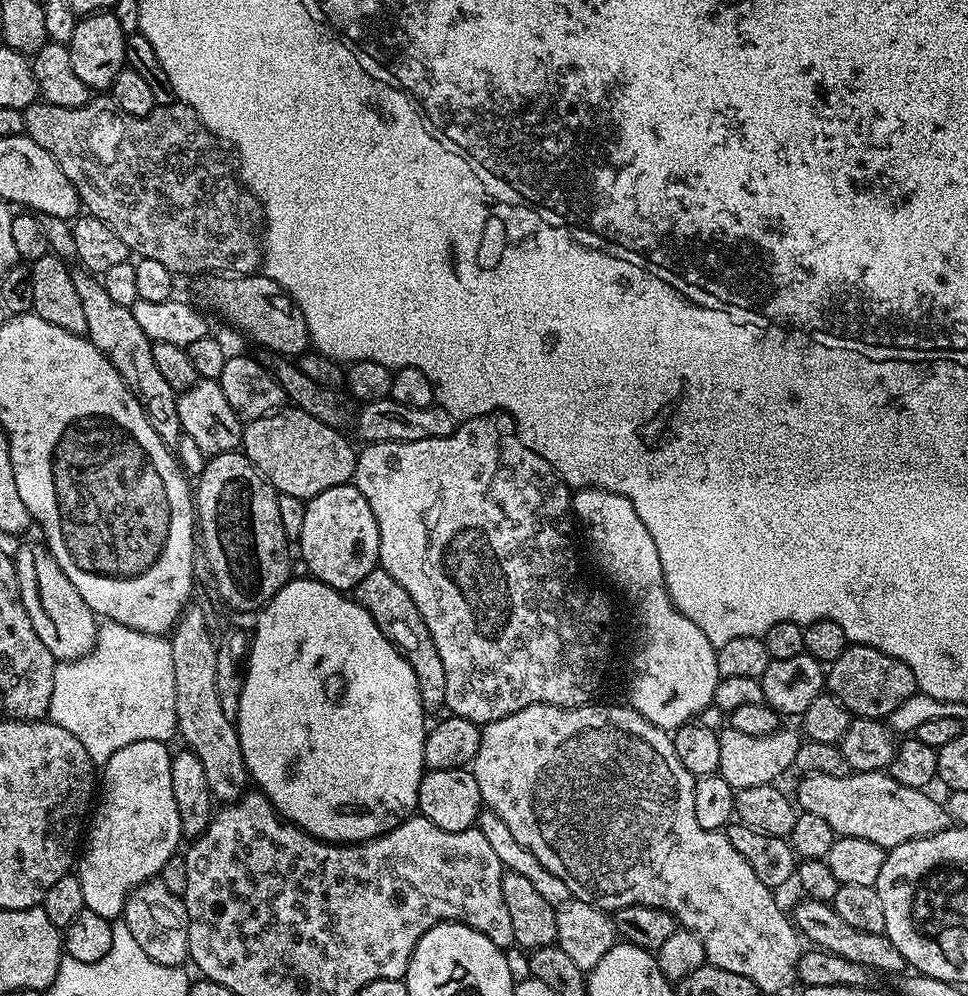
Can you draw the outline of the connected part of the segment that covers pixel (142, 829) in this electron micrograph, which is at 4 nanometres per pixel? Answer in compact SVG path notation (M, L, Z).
M134 741L128 746L124 746L119 749L106 764L103 765L102 771L102 788L104 784L104 793L99 793L98 804L100 800L100 813L96 817L91 817L90 823L86 828L86 839L82 844L82 851L78 856L78 868L80 864L80 870L78 870L78 877L82 886L82 898L84 899L84 906L87 911L94 914L102 914L102 918L106 918L110 921L115 921L117 917L124 911L124 903L126 898L133 890L140 884L145 884L147 880L154 880L159 877L160 871L166 866L166 862L170 862L170 858L177 855L178 849L176 848L182 841L182 833L180 830L180 819L178 818L178 802L174 802L174 786L170 782L170 766L172 765L173 753L168 752L169 745L162 741Z

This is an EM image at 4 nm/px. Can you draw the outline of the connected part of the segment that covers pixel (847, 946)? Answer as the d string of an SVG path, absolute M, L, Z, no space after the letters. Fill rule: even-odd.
M807 898L801 899L801 901L801 904L796 908L796 916L794 912L794 923L797 933L807 943L809 940L809 945L820 948L823 952L838 954L850 962L858 962L873 973L900 974L905 971L906 965L902 954L898 954L894 942L890 942L890 938L885 936L883 932L866 934L866 930L854 930L854 926L846 926L846 922L842 922L842 918L838 918L838 914L832 909L831 903Z

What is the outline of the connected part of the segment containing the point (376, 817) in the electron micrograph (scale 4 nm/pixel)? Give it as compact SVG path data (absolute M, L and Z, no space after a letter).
M315 578L289 580L286 586L282 586L282 590L278 590L278 594L274 594L269 604L259 609L256 618L256 633L253 631L250 636L248 673L244 679L242 698L234 721L251 783L263 792L264 797L289 824L296 824L303 832L317 836L320 840L327 840L329 844L359 844L362 840L373 840L375 836L394 830L417 811L418 786L426 771L426 713L422 706L422 694L418 690L418 678L410 662L406 662L404 655L388 641L386 634L378 630L378 622L370 618L368 611L357 600Z

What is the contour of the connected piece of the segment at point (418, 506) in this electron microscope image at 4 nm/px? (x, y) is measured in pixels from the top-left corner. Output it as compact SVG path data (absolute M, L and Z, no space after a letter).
M501 410L490 412L487 416L476 416L473 420L459 421L456 429L446 438L426 438L422 442L365 443L363 447L364 449L362 447L359 449L356 458L354 483L356 489L362 494L362 498L366 498L370 502L370 510L374 510L374 518L378 522L378 538L380 539L379 567L384 568L386 574L390 574L390 578L394 578L394 582L398 582L398 586L402 586L402 590L406 590L410 594L410 598L414 598L414 606L418 606L418 614L422 614L422 622L426 622L426 630L430 630L430 634L434 638L434 646L438 646L438 654L442 657L442 667L446 669L446 702L444 708L451 715L461 716L470 722L483 726L494 722L498 718L506 718L506 714L514 714L526 706L534 706L535 704L553 704L559 708L578 708L581 704L593 703L597 699L596 691L599 690L600 683L604 680L604 671L608 668L608 655L612 652L612 636L608 633L608 627L612 624L612 608L608 605L608 600L602 593L595 592L580 577L580 564L576 561L576 548L572 545L572 524L574 528L572 492L563 478L550 466L550 462L546 462L546 458L534 454L534 450L530 450L520 441L516 431L516 421L507 412Z

